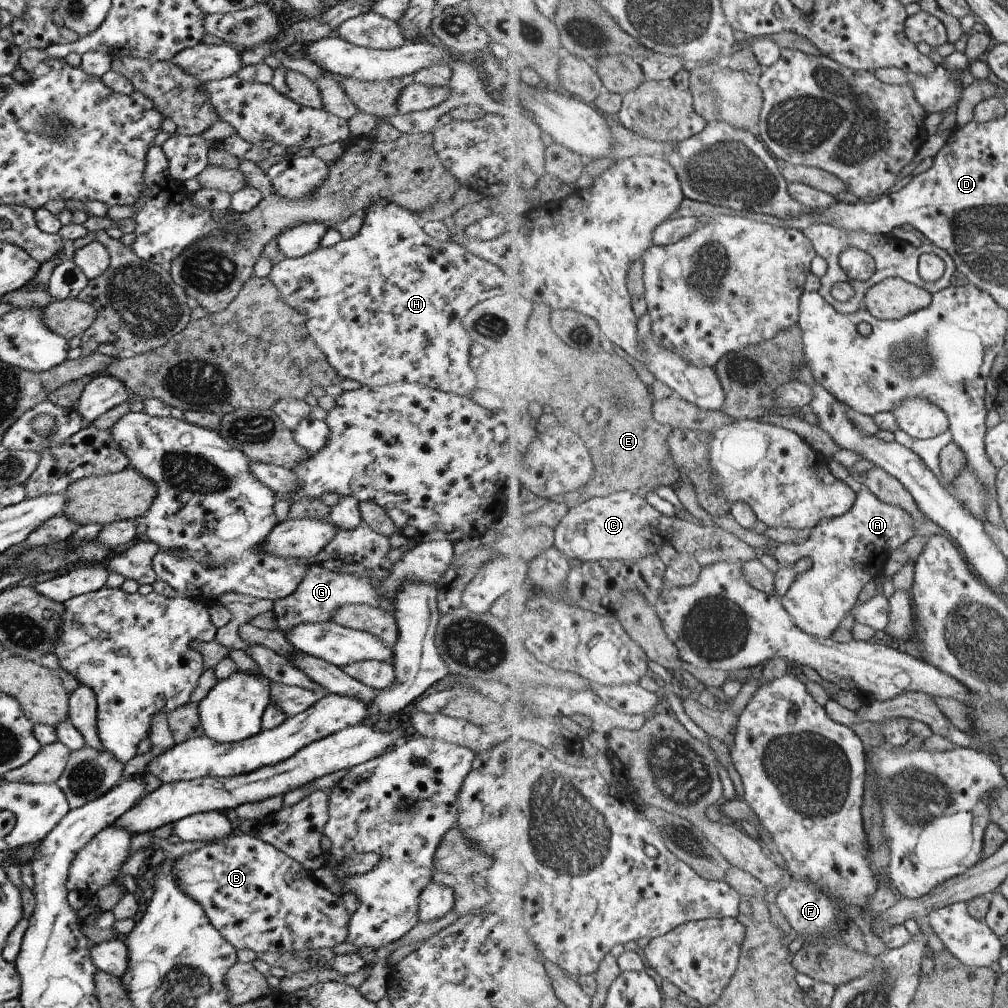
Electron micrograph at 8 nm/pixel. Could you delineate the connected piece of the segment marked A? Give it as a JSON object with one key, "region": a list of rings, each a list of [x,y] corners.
{"region":[[[862,488],[848,513],[823,519],[810,529],[807,540],[770,541],[764,553],[775,557],[781,567],[792,567],[805,556],[812,560],[810,569],[797,574],[789,592],[781,598],[796,625],[816,638],[831,638],[857,605],[861,590],[873,578],[883,577],[887,558],[916,535],[913,520],[905,508],[882,502],[876,494]]]}

